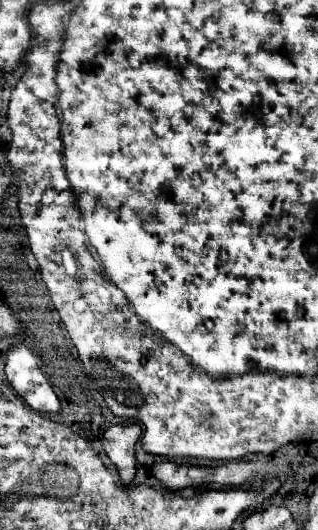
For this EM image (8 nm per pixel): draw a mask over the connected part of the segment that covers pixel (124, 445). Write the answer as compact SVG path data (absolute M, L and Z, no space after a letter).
M137 424L109 426L103 434L105 454L115 464L123 484L129 484L135 476L135 444L139 436L141 428Z

